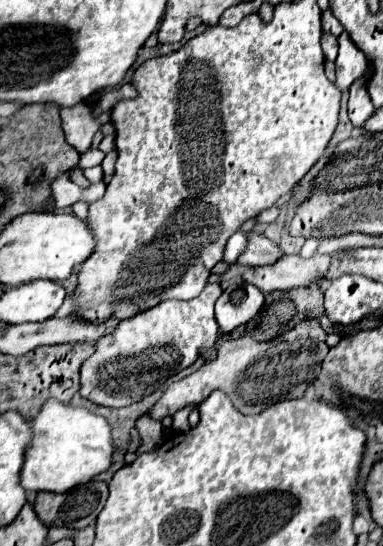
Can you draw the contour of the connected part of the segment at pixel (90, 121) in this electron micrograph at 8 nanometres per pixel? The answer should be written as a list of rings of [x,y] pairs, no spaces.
[[[81,102],[73,108],[61,110],[61,126],[63,132],[67,132],[67,142],[81,154],[91,148],[91,140],[95,130],[99,130],[103,124],[111,122],[111,114],[103,112],[101,116],[93,116],[93,106],[89,102]]]

